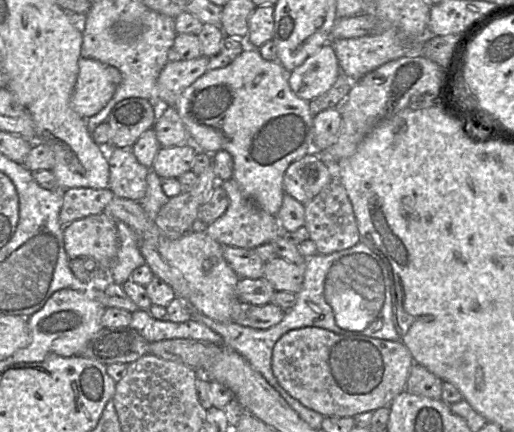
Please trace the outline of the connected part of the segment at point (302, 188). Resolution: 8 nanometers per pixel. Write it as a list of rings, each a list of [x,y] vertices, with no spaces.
[[[310,152],[292,162],[285,171],[284,192],[305,205],[333,178],[333,168]]]

